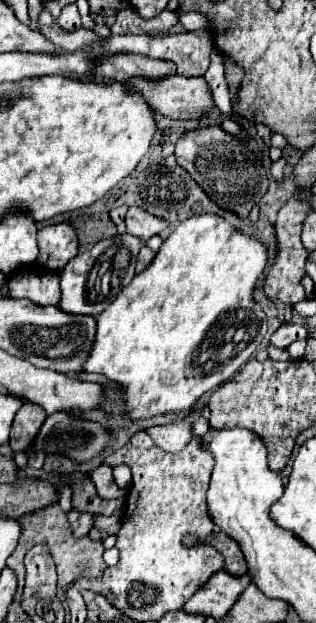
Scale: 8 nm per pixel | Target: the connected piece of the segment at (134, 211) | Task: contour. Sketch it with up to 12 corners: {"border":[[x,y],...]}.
{"border":[[128,208],[126,232],[142,242],[166,232],[166,220]]}

